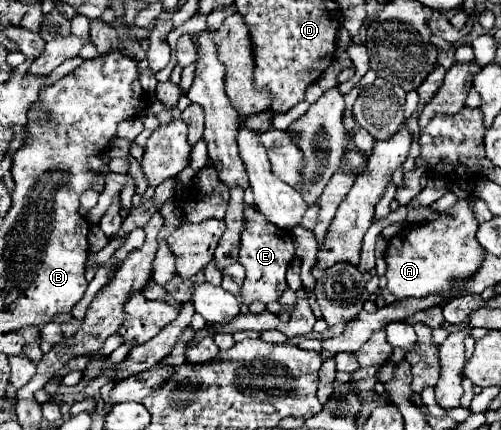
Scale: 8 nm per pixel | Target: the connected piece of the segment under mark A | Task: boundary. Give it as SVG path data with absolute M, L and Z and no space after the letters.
M466 197L466 199L458 199L450 209L446 211L436 211L438 215L432 221L420 221L420 223L410 223L406 225L406 229L402 229L398 235L394 235L388 241L386 253L384 253L384 261L386 261L386 287L378 293L378 297L374 299L376 307L384 307L396 301L404 301L408 297L428 297L428 295L440 295L442 303L454 299L452 295L452 283L456 279L468 279L468 275L472 275L472 271L476 271L476 267L480 267L480 263L484 261L484 249L480 247L480 243L476 241L476 229L478 229L478 221L476 215L472 211L476 197Z

